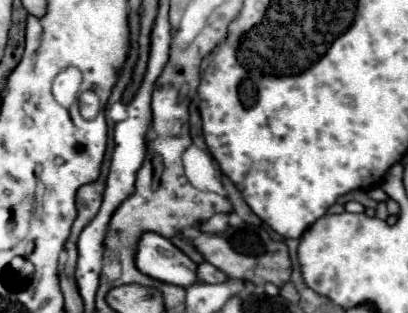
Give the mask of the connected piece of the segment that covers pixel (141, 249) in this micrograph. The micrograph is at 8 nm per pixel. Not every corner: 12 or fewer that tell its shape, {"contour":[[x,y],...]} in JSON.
{"contour":[[140,237],[134,263],[170,285],[196,283],[192,263],[166,237]]}

